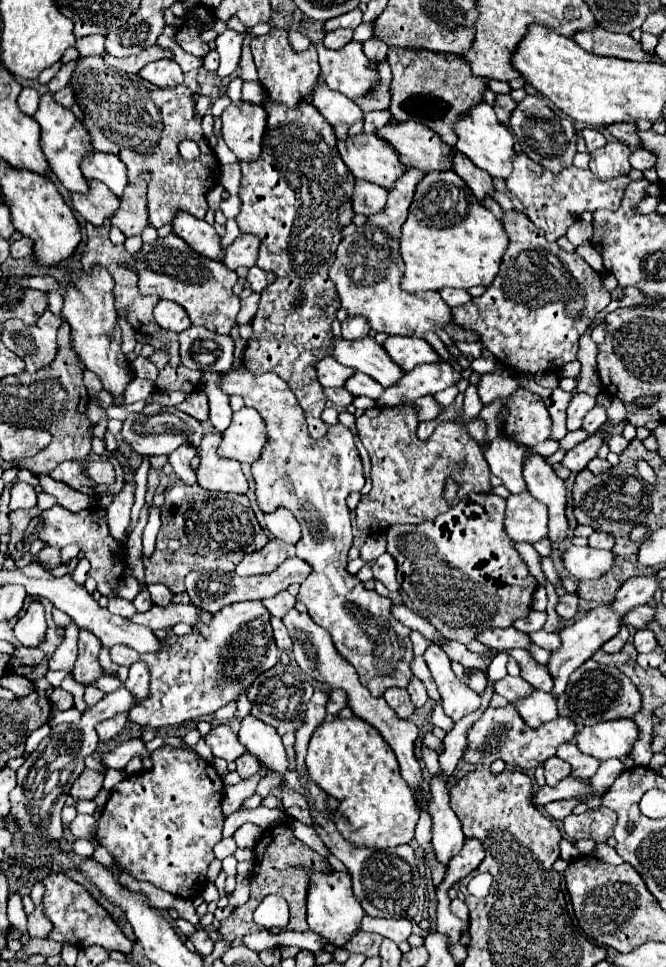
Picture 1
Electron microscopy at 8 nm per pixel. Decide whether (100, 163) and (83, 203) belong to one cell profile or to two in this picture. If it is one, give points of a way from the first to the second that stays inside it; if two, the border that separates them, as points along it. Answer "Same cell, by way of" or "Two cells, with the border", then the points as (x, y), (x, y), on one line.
Two cells, with the border (86, 179), (102, 182), (115, 196), (119, 197)

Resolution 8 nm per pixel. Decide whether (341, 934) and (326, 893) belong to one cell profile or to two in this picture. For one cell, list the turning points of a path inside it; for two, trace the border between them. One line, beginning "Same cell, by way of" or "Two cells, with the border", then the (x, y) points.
Same cell, by way of (344, 913)

